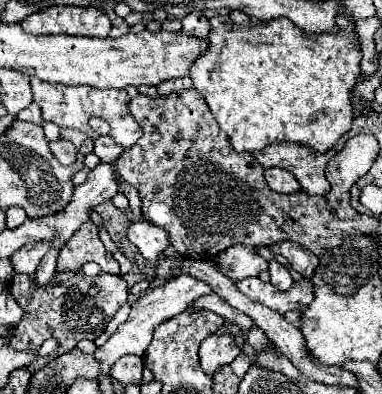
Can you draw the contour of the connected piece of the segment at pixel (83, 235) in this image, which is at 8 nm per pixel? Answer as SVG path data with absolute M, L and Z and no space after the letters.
M93 221L83 223L75 235L65 243L57 259L57 271L79 271L83 263L95 261L105 273L119 275L119 263L105 251L99 231Z

